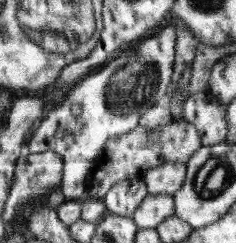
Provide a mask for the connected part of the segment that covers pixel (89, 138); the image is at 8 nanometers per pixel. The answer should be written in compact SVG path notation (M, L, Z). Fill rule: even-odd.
M167 23L155 34L136 44L133 49L130 48L128 52L113 59L99 72L82 78L58 105L48 110L42 121L36 125L25 146L26 153L59 152L63 156L64 179L62 179L60 191L67 201L85 199L89 175L92 172L94 161L100 157L101 151L113 138L126 135L138 128L143 115L158 102L163 102L174 69L175 42L176 31L170 23ZM72 105L81 105L82 113L79 118L72 115Z

